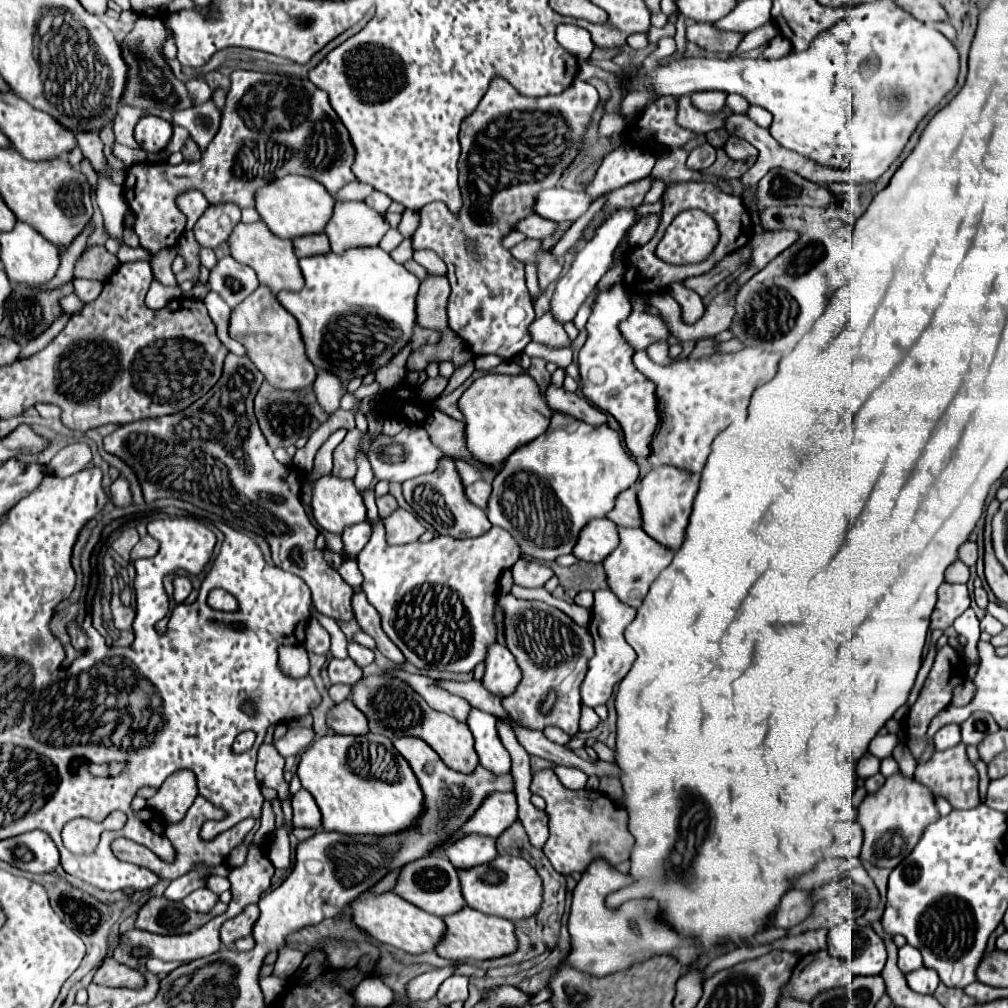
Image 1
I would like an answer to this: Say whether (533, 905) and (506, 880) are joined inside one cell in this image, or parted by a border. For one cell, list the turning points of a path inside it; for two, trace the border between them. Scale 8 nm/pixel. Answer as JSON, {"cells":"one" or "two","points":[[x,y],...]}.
{"cells":"one","points":[[517,893]]}

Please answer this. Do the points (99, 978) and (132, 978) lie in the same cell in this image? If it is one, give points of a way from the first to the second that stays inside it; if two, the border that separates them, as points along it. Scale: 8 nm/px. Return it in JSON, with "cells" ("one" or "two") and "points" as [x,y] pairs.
{"cells":"one","points":[[117,978]]}

